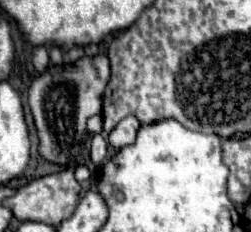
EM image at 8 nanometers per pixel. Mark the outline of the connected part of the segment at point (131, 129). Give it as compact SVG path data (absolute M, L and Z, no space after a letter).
M133 115L121 119L121 121L117 123L117 127L109 133L109 145L115 147L115 149L121 149L121 147L133 143L139 127L141 127L141 123L139 123L137 117L133 117Z

